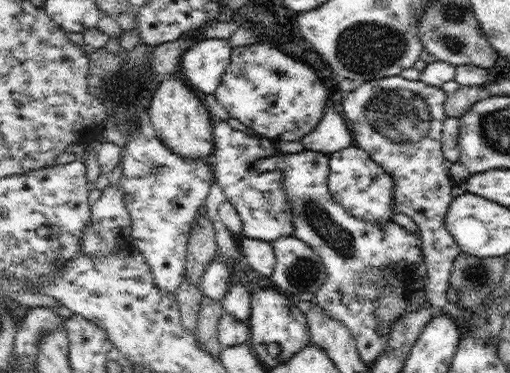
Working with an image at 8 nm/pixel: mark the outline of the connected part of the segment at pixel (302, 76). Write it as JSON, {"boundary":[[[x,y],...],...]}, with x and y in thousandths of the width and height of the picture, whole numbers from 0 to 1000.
{"boundary":[[[529,110],[457,129],[451,172],[420,252],[451,316],[551,389],[588,381],[612,357],[635,311],[647,263],[647,244],[614,180],[553,139]]]}

